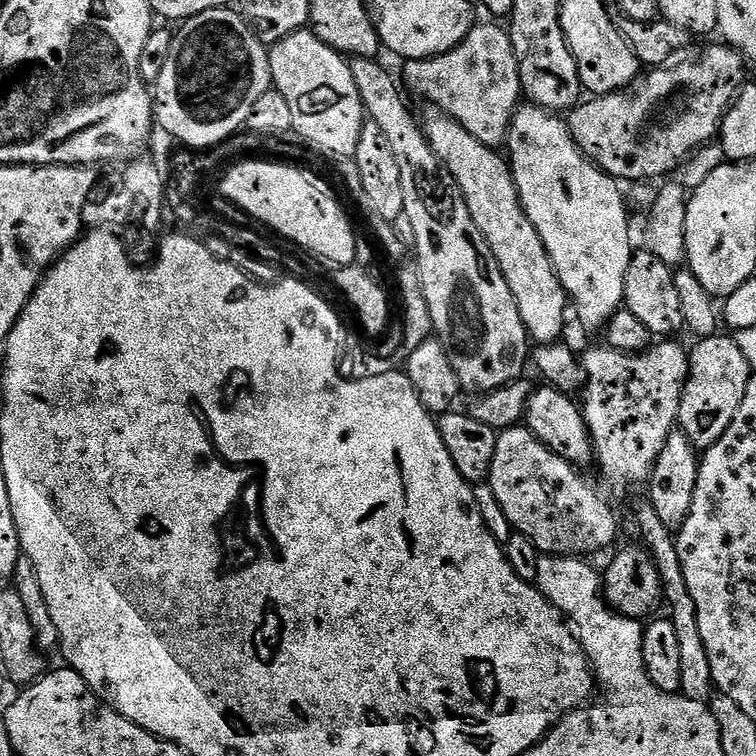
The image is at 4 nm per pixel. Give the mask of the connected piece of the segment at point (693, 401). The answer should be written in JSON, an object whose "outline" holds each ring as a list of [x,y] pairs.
{"outline":[[[731,335],[705,336],[695,341],[696,345],[691,345],[688,357],[688,377],[682,390],[682,402],[678,405],[678,428],[679,431],[690,438],[693,448],[697,450],[707,450],[726,434],[726,426],[734,422],[734,414],[738,414],[738,406],[742,406],[742,398],[746,398],[746,386],[754,374],[754,370],[746,362],[746,357],[742,355],[742,350],[736,345],[735,339]]]}

